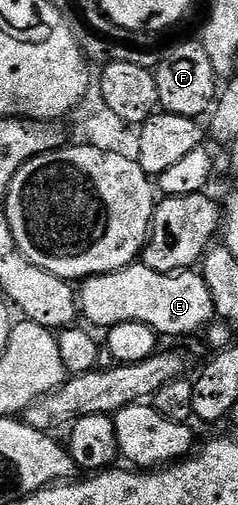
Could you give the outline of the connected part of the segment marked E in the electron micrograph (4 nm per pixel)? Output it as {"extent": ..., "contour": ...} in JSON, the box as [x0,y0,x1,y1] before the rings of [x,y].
{"extent":[76,261,216,337],"contour":[[[141,261],[132,262],[112,273],[81,280],[76,298],[81,318],[86,318],[91,328],[109,329],[136,321],[148,325],[162,337],[201,332],[216,315],[212,293],[197,270],[187,269],[165,275],[156,269],[148,269],[148,265]]]}

